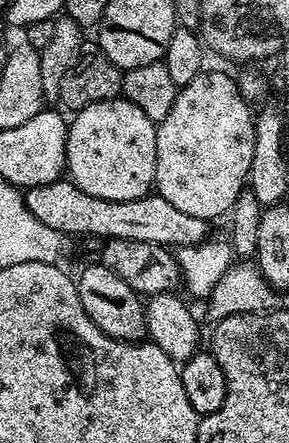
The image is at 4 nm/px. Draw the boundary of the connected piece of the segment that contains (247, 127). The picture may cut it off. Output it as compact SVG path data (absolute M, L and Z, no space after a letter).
M204 69L189 84L178 87L169 116L157 123L157 168L154 189L173 208L194 218L214 220L228 213L239 191L247 186L249 164L253 164L255 114L252 103L241 96L238 81L223 70Z

